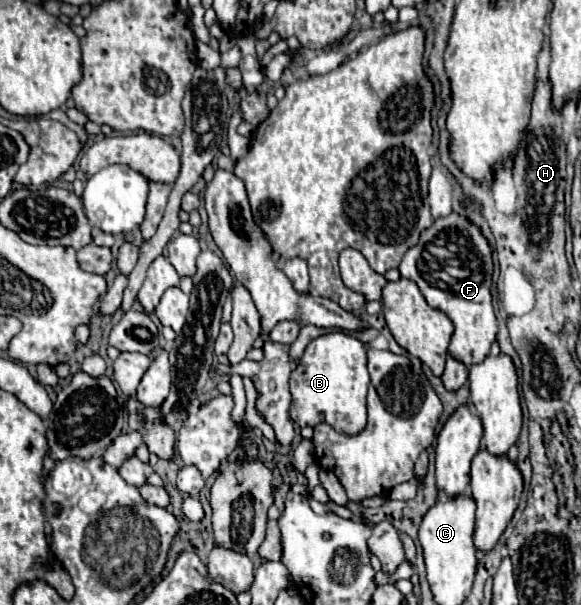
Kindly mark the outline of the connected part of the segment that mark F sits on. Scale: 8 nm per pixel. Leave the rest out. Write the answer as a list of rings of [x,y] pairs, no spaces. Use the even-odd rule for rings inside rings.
[[[458,212],[436,218],[434,224],[420,234],[420,242],[404,254],[398,270],[402,278],[410,278],[418,284],[432,308],[446,312],[446,316],[452,320],[456,330],[450,340],[452,356],[462,360],[466,366],[482,362],[482,358],[490,354],[496,340],[498,320],[490,294],[494,272],[492,248],[480,234],[478,226]],[[458,228],[470,232],[470,238],[458,238]]]

